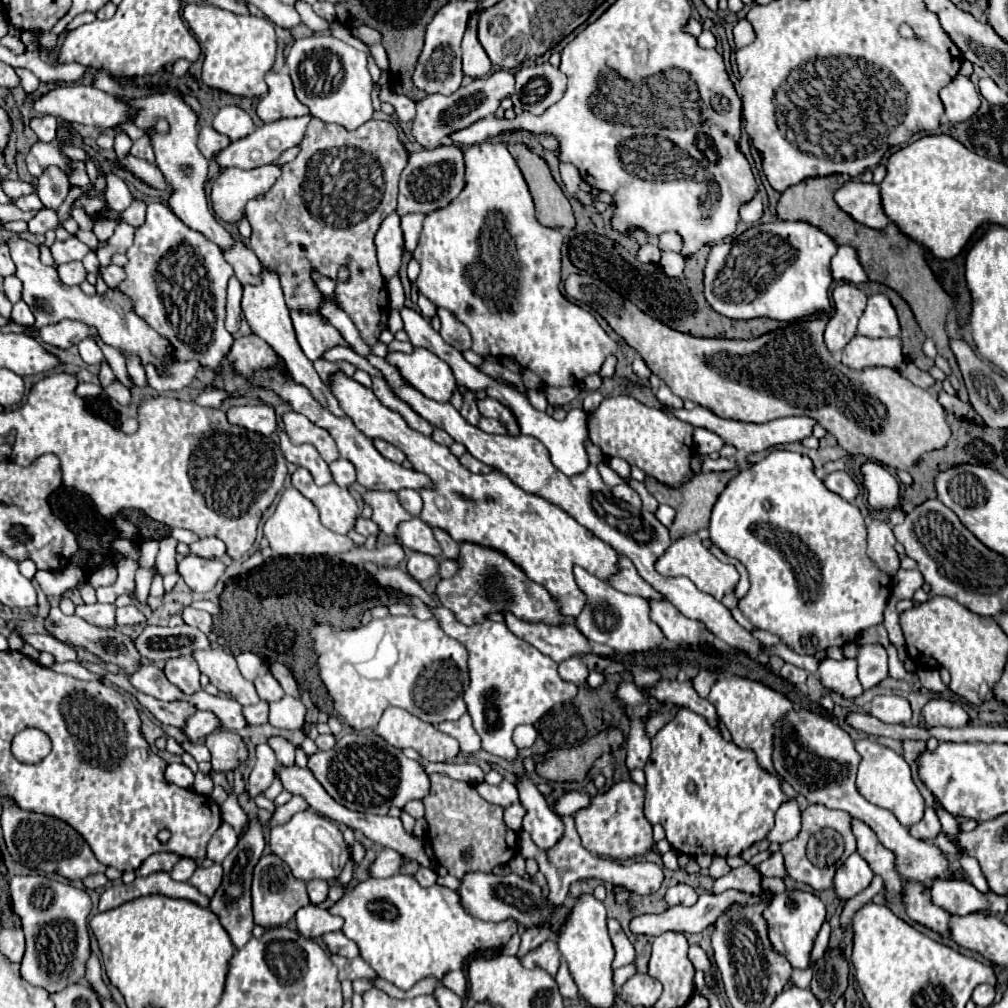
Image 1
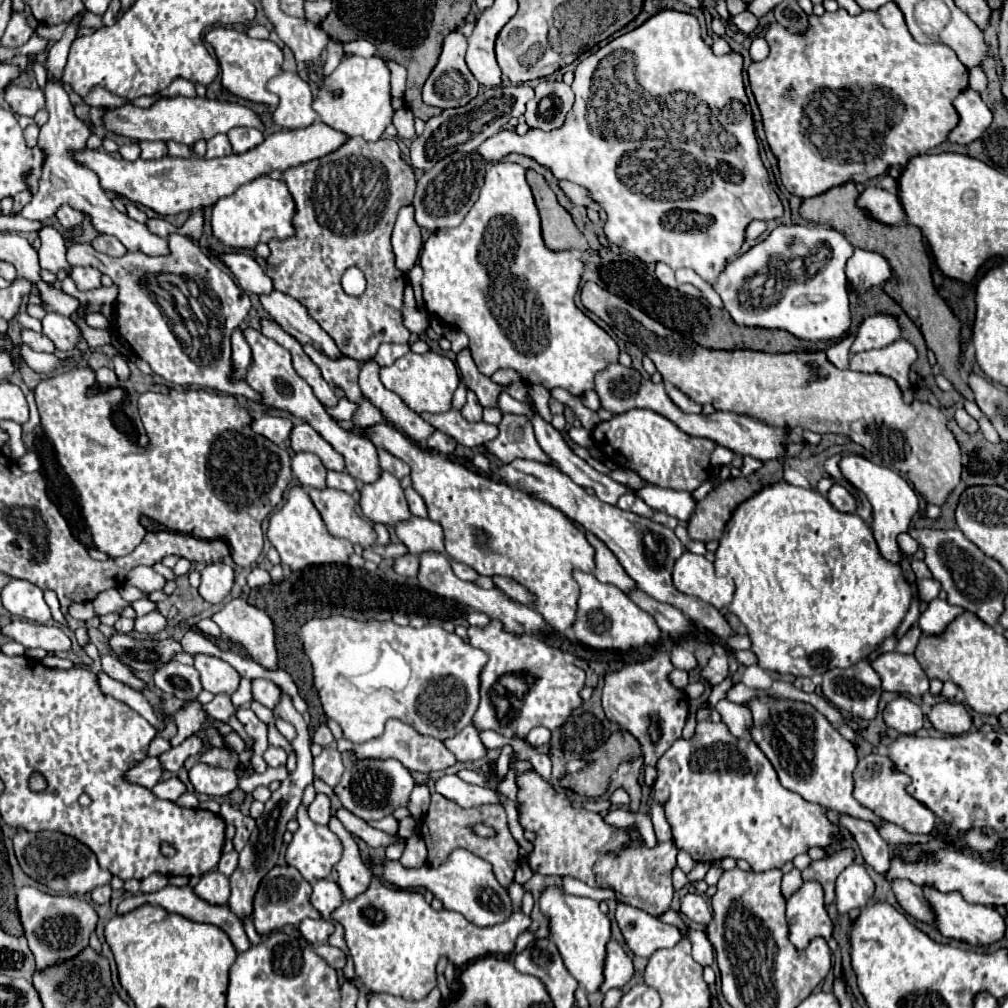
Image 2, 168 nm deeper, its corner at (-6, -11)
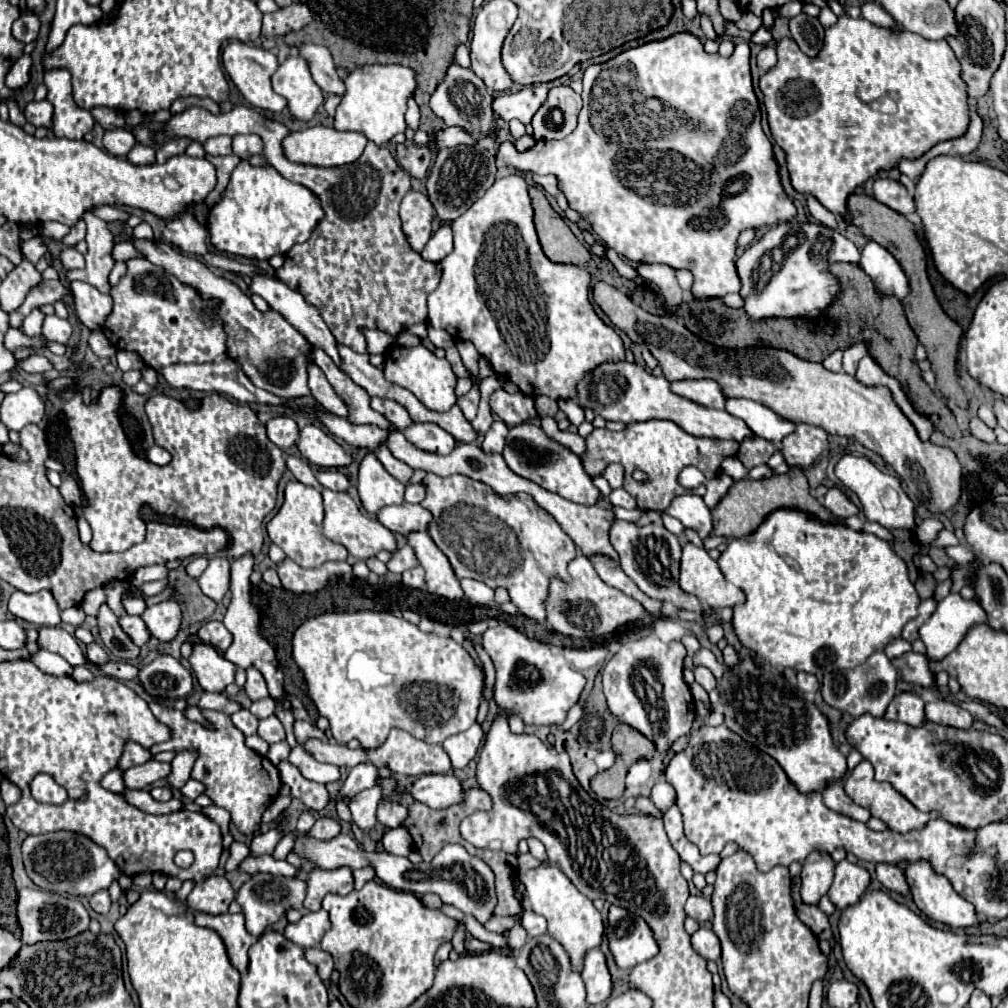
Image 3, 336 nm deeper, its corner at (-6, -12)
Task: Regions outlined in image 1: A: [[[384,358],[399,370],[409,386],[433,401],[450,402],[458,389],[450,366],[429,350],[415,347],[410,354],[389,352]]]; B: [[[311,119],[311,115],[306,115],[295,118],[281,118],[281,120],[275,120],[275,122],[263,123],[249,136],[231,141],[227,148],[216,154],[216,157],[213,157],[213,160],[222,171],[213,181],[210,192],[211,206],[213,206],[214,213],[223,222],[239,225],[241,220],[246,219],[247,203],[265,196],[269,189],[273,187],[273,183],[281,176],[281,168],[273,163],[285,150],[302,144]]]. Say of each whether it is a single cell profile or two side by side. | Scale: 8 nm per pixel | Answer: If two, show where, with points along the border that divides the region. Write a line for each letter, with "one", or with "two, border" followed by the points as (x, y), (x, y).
A: one
B: two, border (272, 163), (258, 165), (249, 169), (234, 166), (222, 169)

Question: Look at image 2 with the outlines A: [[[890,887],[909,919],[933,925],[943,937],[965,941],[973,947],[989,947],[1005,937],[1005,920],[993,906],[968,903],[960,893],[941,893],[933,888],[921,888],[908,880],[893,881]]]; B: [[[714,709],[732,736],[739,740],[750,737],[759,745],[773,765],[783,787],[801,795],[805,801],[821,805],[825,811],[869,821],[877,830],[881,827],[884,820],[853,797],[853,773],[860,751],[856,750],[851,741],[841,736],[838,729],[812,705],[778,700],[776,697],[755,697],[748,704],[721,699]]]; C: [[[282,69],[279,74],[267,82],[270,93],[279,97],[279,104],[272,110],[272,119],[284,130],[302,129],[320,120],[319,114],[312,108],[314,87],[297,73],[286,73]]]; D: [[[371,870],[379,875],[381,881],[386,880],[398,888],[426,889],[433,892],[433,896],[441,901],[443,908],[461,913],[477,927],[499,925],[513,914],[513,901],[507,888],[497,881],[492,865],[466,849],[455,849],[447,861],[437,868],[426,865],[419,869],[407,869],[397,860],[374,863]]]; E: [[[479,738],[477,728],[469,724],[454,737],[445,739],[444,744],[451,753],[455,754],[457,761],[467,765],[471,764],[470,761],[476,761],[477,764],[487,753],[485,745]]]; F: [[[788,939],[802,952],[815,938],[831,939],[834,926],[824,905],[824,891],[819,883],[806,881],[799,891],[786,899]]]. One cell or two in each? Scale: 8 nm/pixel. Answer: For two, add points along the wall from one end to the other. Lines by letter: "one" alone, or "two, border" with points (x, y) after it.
A: two, border (922, 888), (925, 898), (933, 909), (934, 925)
B: two, border (748, 703), (753, 721), (753, 727), (750, 730), (749, 736)
C: one
D: one
E: one
F: one

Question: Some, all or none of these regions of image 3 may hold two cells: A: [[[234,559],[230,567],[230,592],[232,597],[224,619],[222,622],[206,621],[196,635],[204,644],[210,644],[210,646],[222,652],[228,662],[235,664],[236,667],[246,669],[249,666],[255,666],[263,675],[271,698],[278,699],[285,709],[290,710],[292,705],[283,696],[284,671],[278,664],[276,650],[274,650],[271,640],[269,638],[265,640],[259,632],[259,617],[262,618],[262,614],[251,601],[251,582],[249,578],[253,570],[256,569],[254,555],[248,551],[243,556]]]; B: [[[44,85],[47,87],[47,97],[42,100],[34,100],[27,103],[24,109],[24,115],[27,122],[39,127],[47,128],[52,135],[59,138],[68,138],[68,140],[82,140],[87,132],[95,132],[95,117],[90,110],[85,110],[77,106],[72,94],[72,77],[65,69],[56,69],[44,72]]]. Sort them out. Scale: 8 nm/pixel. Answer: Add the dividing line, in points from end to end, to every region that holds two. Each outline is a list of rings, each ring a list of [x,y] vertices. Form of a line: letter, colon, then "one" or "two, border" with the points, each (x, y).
A: two, border (222, 622), (232, 635), (232, 642), (223, 654)
B: two, border (46, 98), (53, 107), (51, 131)

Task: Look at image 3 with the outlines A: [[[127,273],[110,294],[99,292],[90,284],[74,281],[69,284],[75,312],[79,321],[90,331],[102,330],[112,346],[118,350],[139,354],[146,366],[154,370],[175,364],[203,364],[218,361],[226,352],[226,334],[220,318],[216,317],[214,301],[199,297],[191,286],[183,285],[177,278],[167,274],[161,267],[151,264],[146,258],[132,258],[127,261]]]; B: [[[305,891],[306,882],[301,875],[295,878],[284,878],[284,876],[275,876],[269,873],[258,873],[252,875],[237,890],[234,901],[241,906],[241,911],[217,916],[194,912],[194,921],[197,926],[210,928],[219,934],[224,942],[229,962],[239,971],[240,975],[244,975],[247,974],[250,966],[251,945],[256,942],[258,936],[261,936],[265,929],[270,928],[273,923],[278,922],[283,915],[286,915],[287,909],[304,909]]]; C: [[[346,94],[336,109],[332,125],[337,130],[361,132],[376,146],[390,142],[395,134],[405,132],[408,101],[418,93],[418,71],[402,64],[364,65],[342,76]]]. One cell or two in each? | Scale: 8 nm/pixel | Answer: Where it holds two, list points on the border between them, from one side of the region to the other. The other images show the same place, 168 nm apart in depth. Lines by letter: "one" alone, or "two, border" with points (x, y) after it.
A: two, border (110, 294), (112, 300), (111, 311), (102, 323), (102, 329)
B: two, border (241, 910), (244, 916), (245, 928), (255, 939)
C: one

